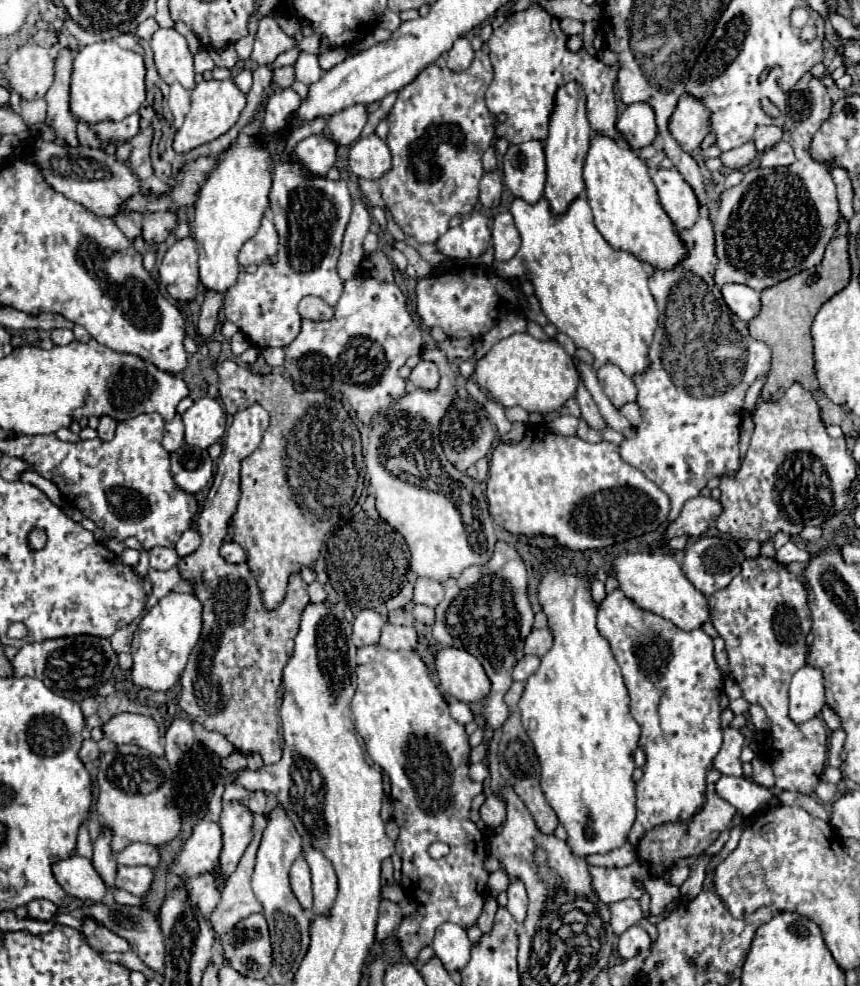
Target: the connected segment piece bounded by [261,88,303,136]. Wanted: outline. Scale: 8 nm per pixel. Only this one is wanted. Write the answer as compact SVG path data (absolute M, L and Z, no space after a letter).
M281 88L275 90L265 104L265 112L263 112L263 126L267 132L271 134L281 134L281 130L287 126L287 118L301 106L301 98L295 90L291 88Z

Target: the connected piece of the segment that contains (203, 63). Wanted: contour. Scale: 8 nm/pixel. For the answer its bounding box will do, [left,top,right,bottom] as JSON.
[193,50,215,74]

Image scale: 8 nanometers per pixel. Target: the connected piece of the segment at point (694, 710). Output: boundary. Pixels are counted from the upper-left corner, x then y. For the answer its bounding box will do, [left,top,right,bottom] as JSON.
[597,588,723,844]

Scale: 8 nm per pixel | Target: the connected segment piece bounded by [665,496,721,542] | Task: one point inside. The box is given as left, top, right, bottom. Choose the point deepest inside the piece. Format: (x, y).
(699, 513)

